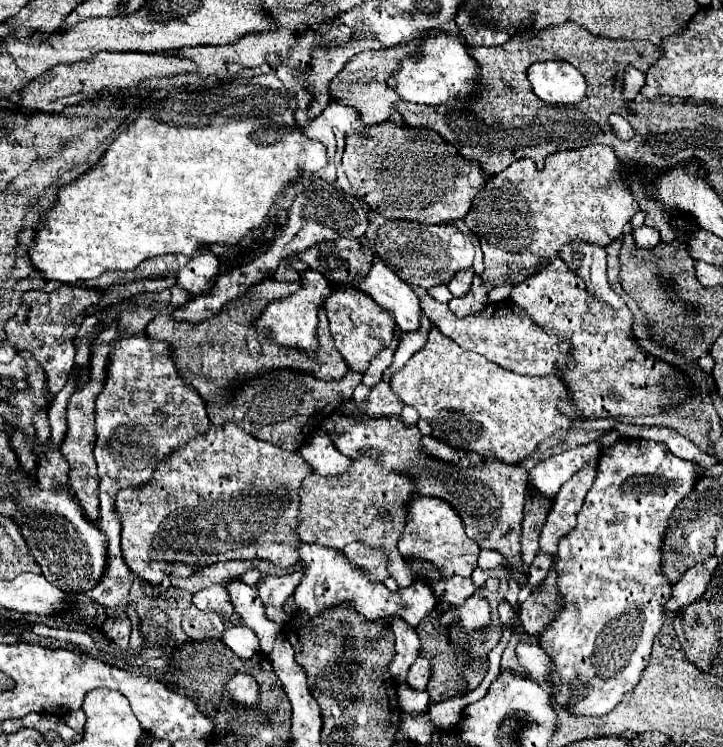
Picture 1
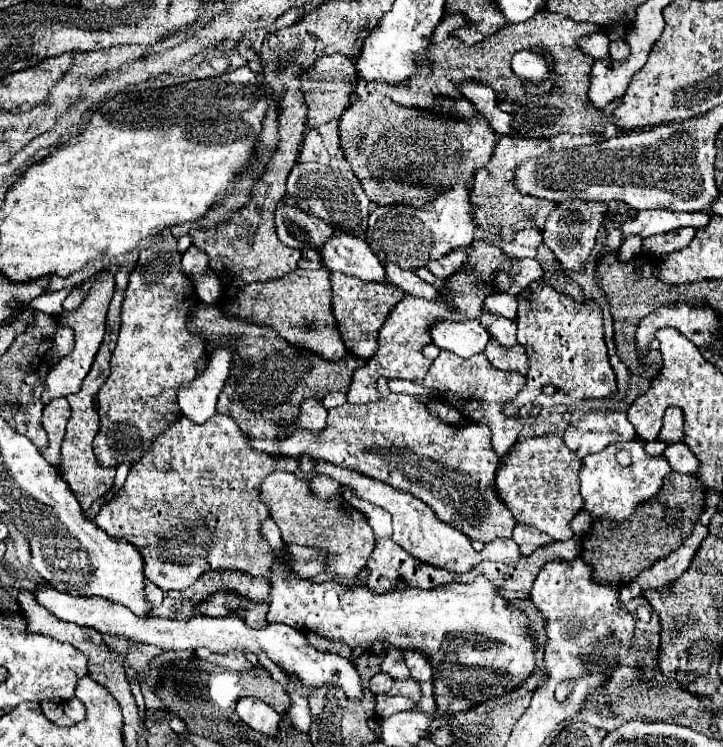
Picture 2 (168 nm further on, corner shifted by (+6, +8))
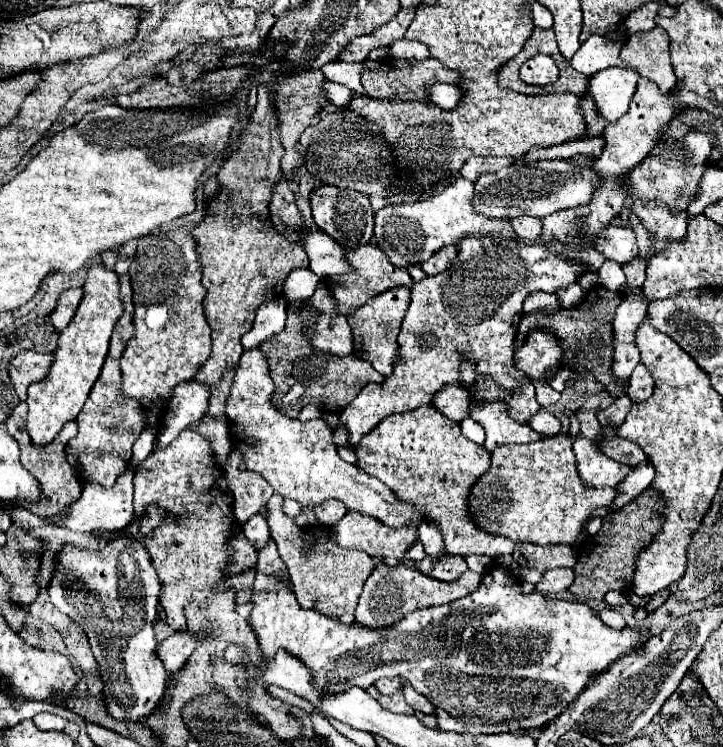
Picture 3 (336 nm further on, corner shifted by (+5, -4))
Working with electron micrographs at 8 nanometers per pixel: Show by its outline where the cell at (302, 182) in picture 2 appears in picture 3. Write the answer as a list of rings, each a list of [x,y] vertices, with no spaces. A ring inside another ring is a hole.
[[[325,184],[311,194],[311,210],[315,224],[347,250],[359,248],[373,240],[373,210],[367,194]]]

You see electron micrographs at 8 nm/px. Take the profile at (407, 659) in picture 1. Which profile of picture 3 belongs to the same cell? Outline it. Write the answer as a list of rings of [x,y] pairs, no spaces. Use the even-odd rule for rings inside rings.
[[[405,684],[403,686],[403,692],[405,692],[405,700],[407,700],[407,704],[413,708],[413,710],[421,710],[424,714],[433,714],[434,706],[423,696],[423,694],[419,694],[419,692],[415,692],[413,688],[411,688],[411,684]]]

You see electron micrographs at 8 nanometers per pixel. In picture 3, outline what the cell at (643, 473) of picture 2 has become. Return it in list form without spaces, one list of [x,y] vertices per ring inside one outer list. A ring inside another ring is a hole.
[[[583,436],[573,442],[573,452],[577,456],[581,480],[595,488],[615,488],[631,472],[631,466],[619,464],[605,456],[595,444],[591,444],[591,440]]]

